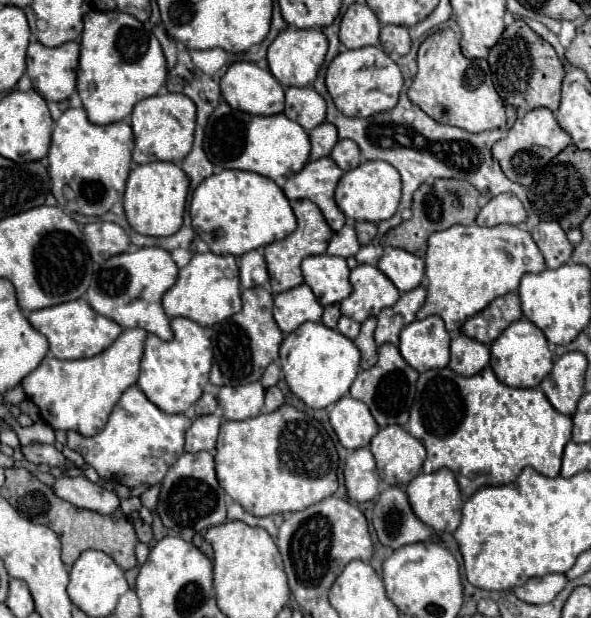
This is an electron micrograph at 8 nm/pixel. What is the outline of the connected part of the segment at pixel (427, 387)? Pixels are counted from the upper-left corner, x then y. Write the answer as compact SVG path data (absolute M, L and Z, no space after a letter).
M445 367L441 371L431 369L419 375L411 417L405 429L413 437L417 437L427 449L423 471L433 473L441 467L451 469L457 477L461 493L465 497L471 497L481 487L513 483L523 467L533 467L537 473L545 477L557 477L561 469L563 449L571 439L573 421L571 417L559 413L539 387L535 389L507 387L495 377L495 373L489 367L485 367L481 373L473 377L461 377Z

